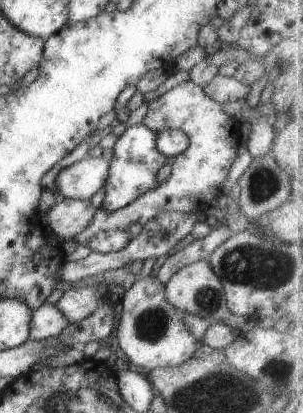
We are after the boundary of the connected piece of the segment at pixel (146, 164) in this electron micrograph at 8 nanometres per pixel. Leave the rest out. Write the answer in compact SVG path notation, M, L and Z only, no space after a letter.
M137 124L127 127L116 139L113 146L112 159L109 162L108 177L104 185L104 197L102 199L102 211L110 214L125 207L136 197L146 191L157 187L156 173L166 161L155 147L157 135L147 126Z

